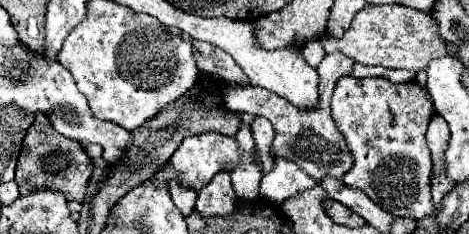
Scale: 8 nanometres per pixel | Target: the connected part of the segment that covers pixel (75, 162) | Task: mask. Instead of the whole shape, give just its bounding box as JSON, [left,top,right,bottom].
[16,113,92,201]

